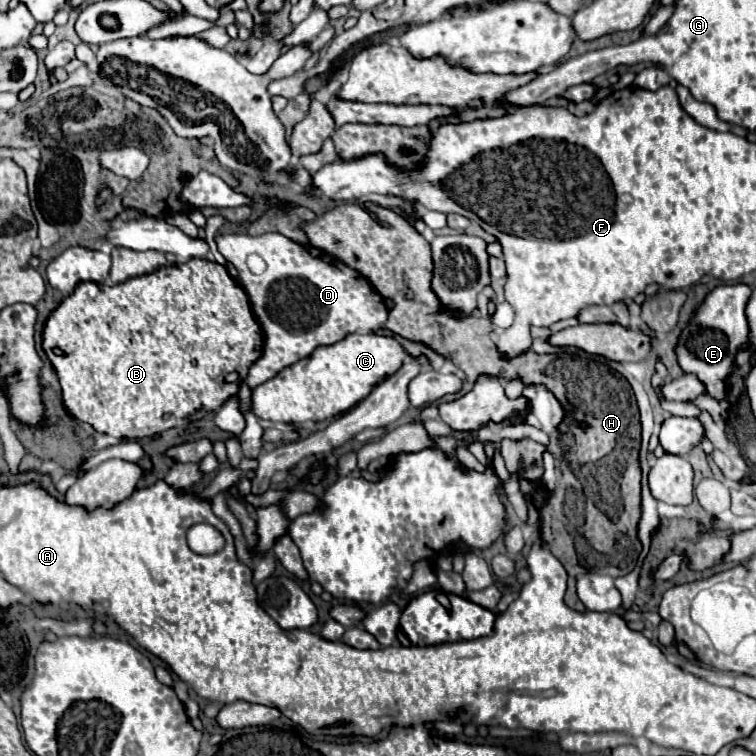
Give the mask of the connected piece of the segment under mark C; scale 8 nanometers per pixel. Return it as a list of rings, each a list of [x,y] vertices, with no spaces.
[[[377,333],[347,335],[343,341],[317,347],[309,357],[285,367],[279,375],[255,387],[251,397],[253,413],[273,423],[331,419],[363,401],[379,379],[393,375],[403,365],[405,355],[405,349],[395,337]]]

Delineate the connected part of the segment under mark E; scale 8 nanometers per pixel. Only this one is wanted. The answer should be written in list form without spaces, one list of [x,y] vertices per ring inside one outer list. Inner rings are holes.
[[[733,283],[733,285],[717,285],[713,291],[705,295],[697,311],[691,315],[689,323],[681,331],[675,347],[677,363],[683,373],[695,373],[699,381],[703,381],[707,395],[715,401],[723,403],[727,399],[727,377],[739,367],[735,365],[735,355],[743,349],[749,349],[749,323],[745,317],[745,305],[751,297],[751,287],[747,283]],[[699,315],[725,315],[725,333],[711,327],[701,327]]]

